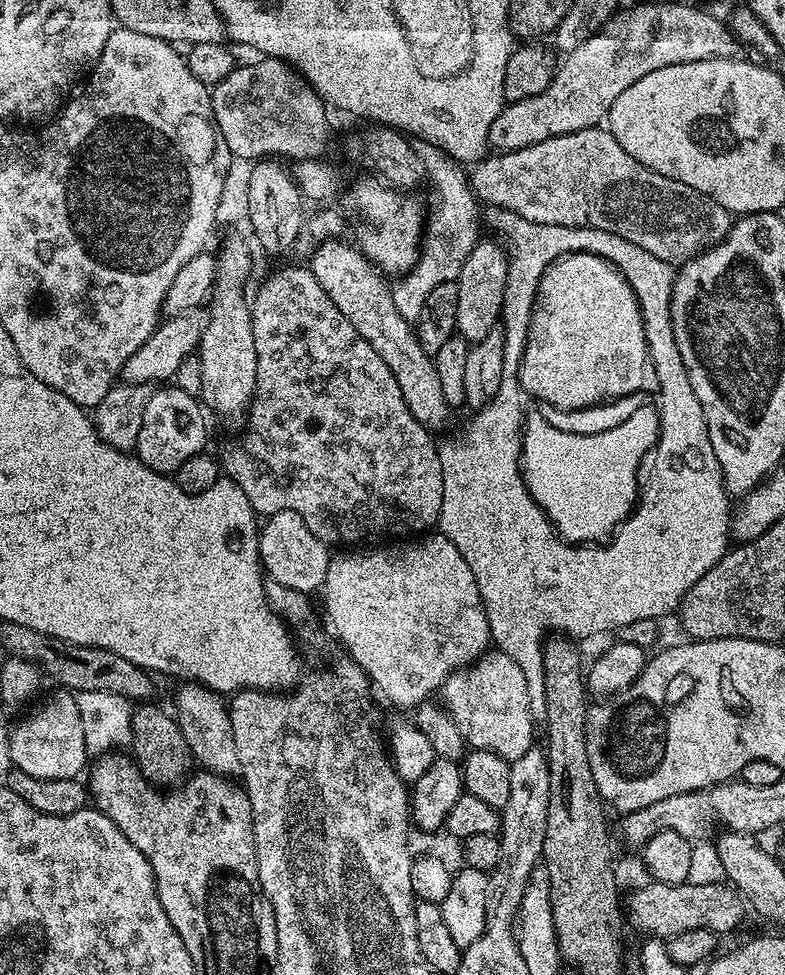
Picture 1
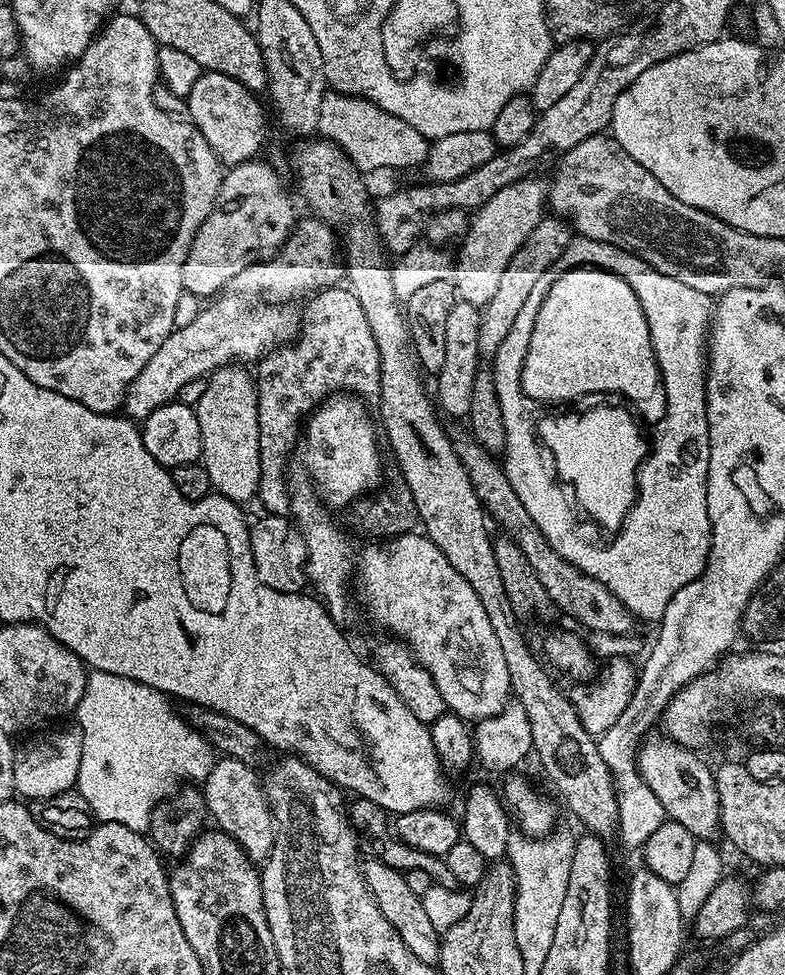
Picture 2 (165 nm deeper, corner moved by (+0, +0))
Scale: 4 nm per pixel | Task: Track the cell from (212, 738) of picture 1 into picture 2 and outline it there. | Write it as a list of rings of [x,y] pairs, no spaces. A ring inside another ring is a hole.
[[[217,759],[208,777],[202,781],[202,791],[208,815],[213,821],[216,819],[215,827],[230,834],[230,838],[234,838],[238,846],[242,846],[242,850],[252,861],[263,862],[272,853],[276,829],[261,777],[258,772],[256,776],[256,771],[253,765],[246,762]]]

